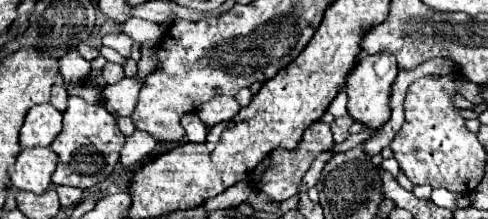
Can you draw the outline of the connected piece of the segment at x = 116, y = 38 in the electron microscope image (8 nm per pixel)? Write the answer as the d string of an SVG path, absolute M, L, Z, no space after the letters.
M110 33L108 37L104 37L102 43L108 45L108 47L114 47L122 57L130 57L132 39L128 35L124 35L124 33Z

